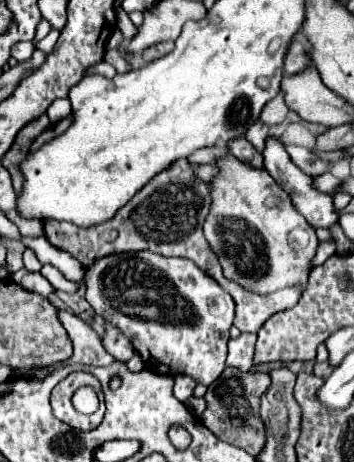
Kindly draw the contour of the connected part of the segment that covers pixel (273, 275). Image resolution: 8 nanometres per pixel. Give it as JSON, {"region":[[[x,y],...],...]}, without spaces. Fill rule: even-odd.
{"region":[[[232,154],[216,158],[214,164],[218,166],[218,176],[208,184],[212,204],[204,222],[204,236],[218,256],[224,276],[254,294],[270,294],[280,288],[298,288],[304,292],[318,248],[316,230],[294,212],[286,192],[274,184],[264,168],[252,168]],[[296,228],[306,230],[306,246],[292,240]]]}

